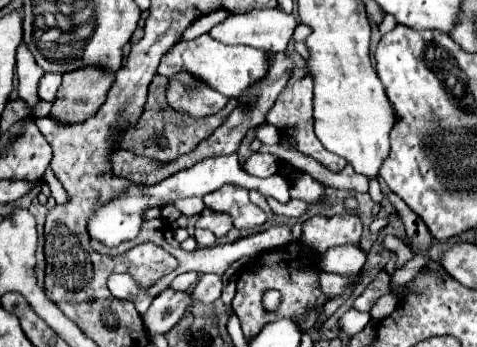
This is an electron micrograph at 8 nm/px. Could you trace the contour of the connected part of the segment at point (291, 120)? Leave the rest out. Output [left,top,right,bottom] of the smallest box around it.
[266,74,328,154]

